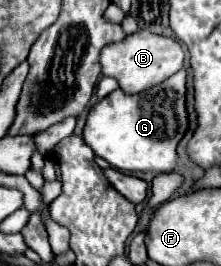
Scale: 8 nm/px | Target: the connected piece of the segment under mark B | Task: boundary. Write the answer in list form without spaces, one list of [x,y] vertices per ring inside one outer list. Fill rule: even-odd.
[[[138,30],[130,34],[128,40],[108,44],[100,54],[100,62],[104,76],[116,78],[126,94],[138,94],[176,74],[184,64],[184,50],[172,38],[150,34],[148,30]]]

